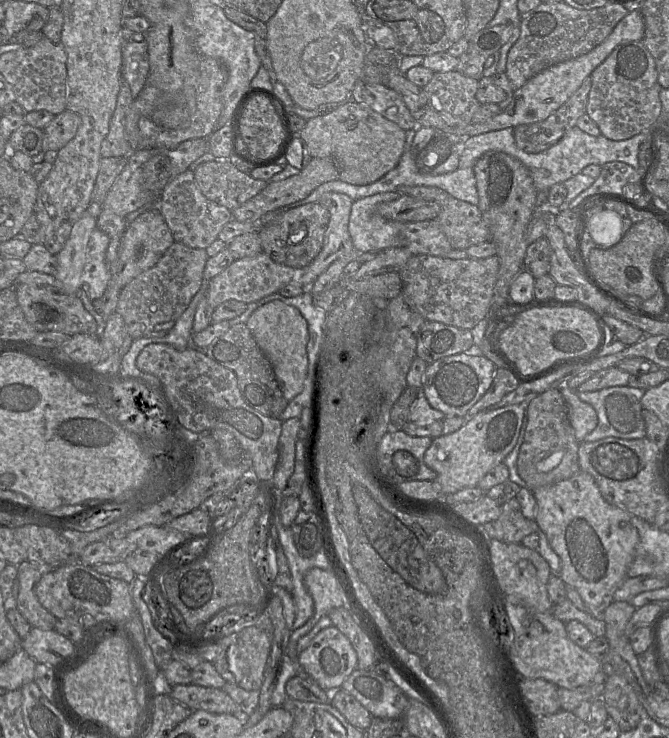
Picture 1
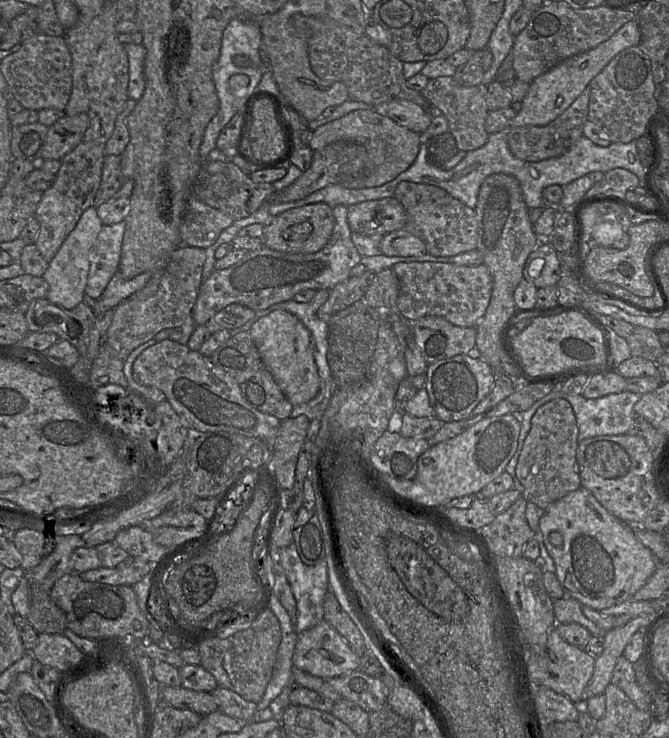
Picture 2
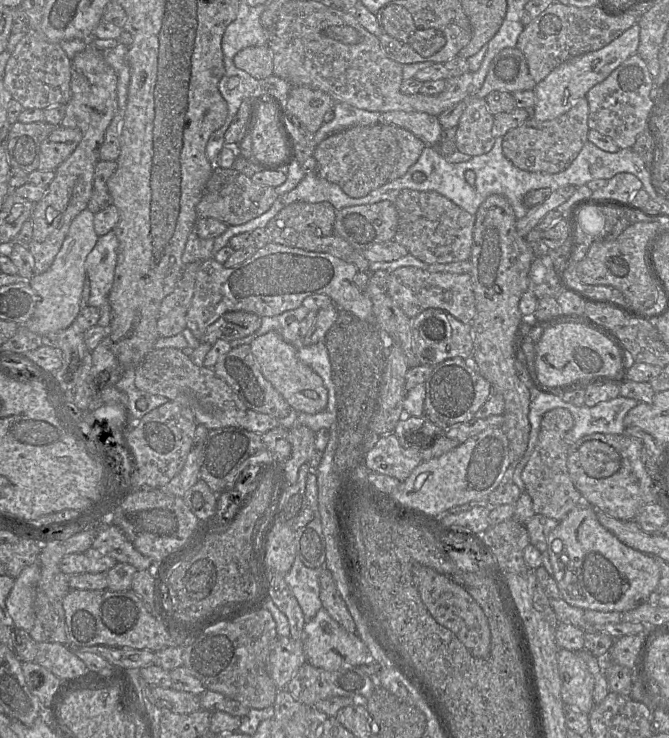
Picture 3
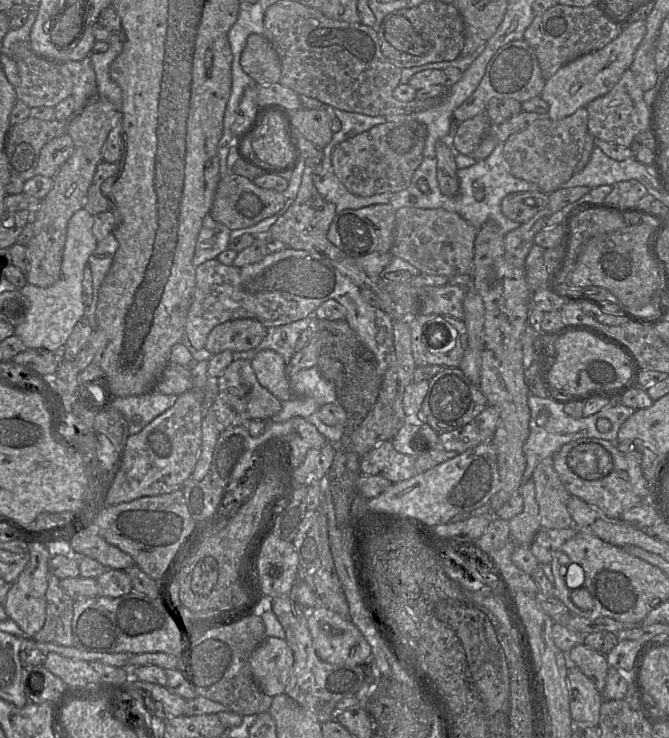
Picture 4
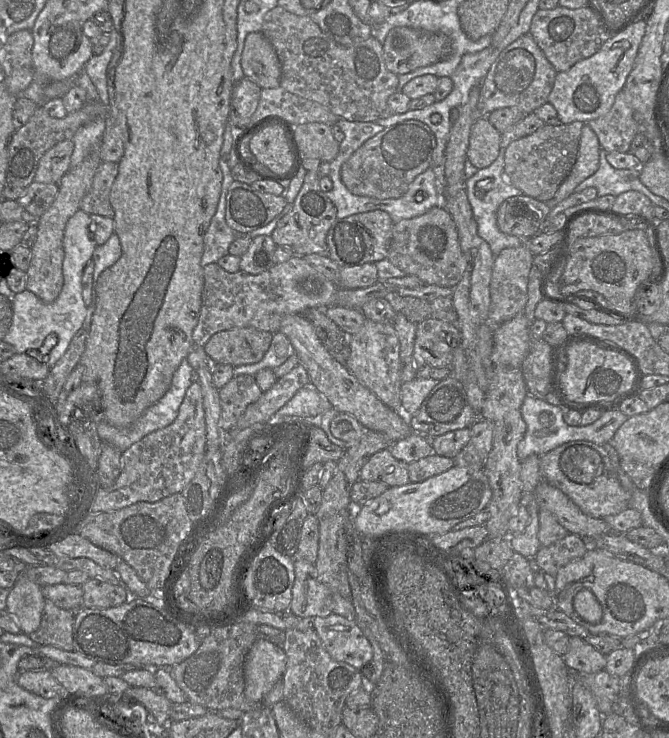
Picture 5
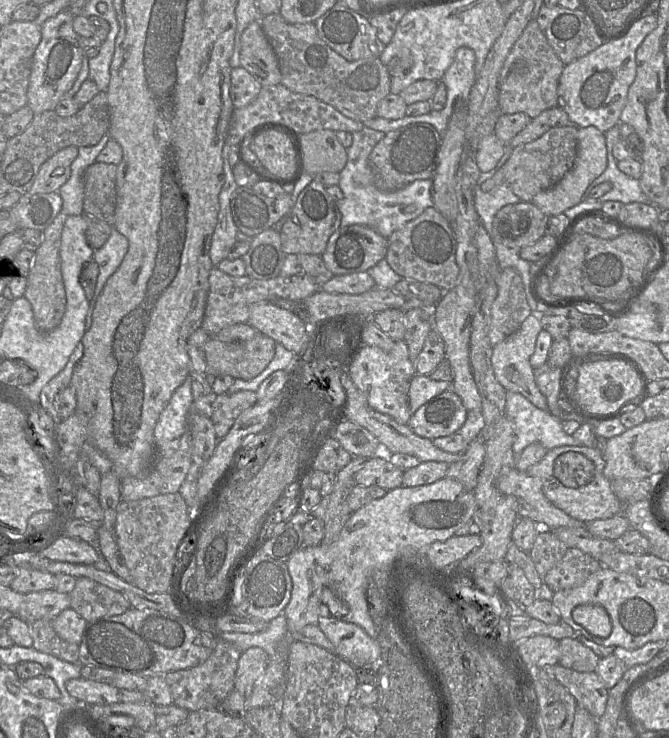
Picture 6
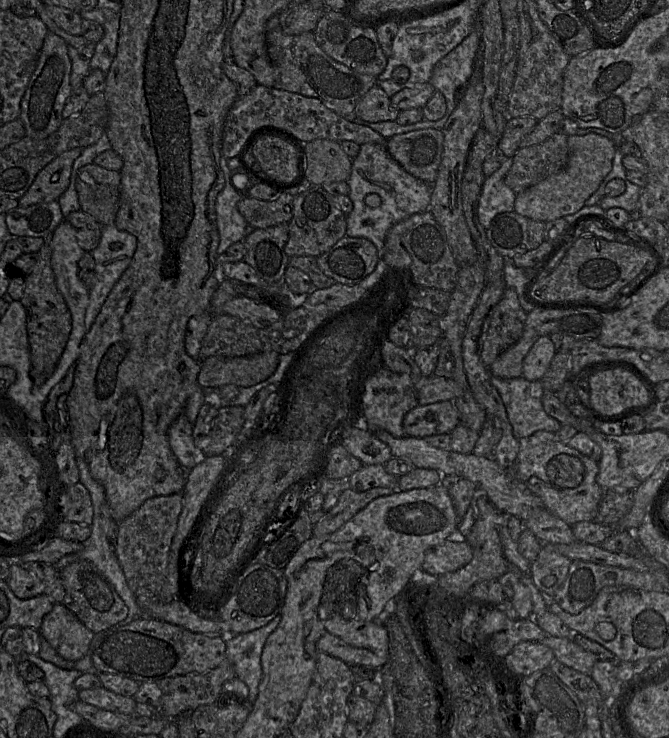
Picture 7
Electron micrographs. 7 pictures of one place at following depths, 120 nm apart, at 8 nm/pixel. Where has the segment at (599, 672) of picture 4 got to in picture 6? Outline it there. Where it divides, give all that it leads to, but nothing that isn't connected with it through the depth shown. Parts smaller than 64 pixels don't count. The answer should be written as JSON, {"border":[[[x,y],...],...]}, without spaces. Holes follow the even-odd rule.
{"border":[[[577,638],[559,640],[559,664],[578,672],[595,672],[600,658]]]}

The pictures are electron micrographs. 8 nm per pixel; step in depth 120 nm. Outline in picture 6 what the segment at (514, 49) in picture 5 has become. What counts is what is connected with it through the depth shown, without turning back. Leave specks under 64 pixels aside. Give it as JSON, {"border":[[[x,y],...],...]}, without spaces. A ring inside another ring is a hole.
{"border":[[[531,19],[507,55],[499,76],[498,108],[503,114],[526,113],[531,119],[557,105],[559,78],[565,64],[549,45],[536,19]]]}

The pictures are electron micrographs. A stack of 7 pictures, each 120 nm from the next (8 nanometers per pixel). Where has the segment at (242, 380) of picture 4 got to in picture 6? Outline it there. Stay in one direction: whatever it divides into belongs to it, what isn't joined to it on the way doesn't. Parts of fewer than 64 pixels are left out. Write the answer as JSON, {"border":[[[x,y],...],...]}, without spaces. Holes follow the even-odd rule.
{"border":[[[240,390],[235,393],[225,393],[216,395],[208,410],[203,412],[208,415],[214,425],[216,436],[219,440],[224,438],[240,414],[257,403],[256,392],[250,390]]]}

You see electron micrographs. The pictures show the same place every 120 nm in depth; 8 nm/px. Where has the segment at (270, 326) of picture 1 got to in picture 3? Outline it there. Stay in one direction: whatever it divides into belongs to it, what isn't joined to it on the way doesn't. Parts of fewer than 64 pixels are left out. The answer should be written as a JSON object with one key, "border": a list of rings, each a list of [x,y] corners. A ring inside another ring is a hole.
{"border":[[[270,331],[256,337],[250,343],[250,348],[263,376],[284,398],[291,409],[316,414],[326,408],[328,391],[321,377],[311,367],[299,360],[297,349],[285,342],[277,332]]]}

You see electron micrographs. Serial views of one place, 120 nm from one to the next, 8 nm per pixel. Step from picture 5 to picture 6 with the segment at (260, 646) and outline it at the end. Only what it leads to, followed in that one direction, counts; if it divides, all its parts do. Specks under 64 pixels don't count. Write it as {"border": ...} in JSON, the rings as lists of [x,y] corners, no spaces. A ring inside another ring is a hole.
{"border":[[[250,647],[244,651],[238,661],[235,674],[235,690],[246,700],[249,698],[256,680],[261,677],[268,665],[268,655],[260,647]]]}

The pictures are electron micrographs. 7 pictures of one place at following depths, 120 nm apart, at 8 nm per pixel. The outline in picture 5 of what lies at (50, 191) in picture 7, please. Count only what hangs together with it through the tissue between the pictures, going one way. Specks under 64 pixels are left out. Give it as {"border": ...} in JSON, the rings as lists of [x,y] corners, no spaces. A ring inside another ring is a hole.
{"border":[[[71,139],[63,140],[50,148],[39,161],[34,181],[58,184],[70,169],[73,150],[74,143]]]}

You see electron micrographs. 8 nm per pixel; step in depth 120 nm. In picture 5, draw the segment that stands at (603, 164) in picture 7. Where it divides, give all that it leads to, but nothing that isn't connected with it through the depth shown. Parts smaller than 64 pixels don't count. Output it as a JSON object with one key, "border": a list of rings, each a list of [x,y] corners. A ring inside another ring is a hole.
{"border":[[[588,124],[582,128],[578,156],[570,173],[558,187],[552,199],[545,202],[550,209],[575,192],[578,184],[593,175],[599,168],[600,143]]]}

